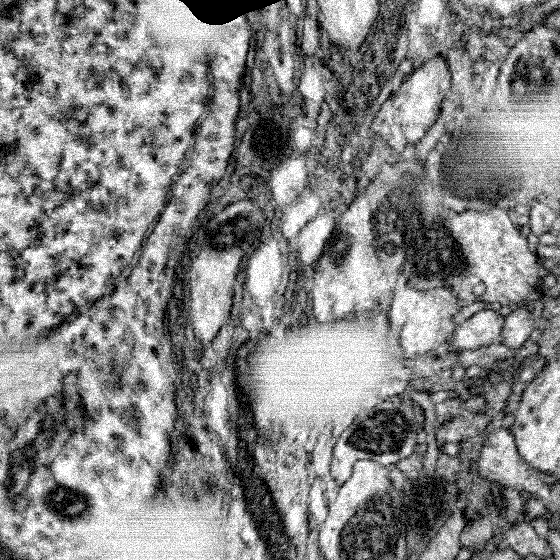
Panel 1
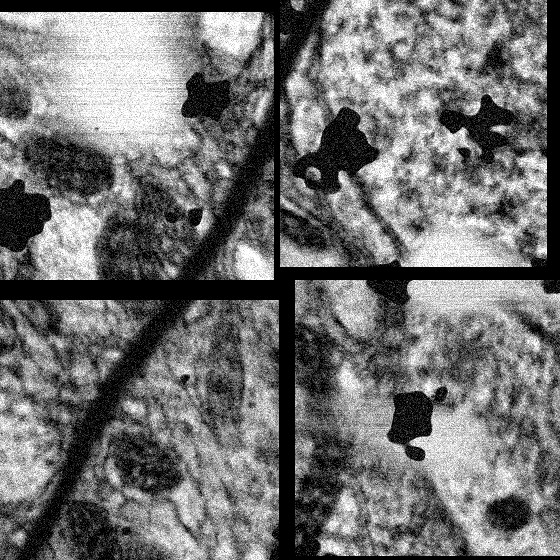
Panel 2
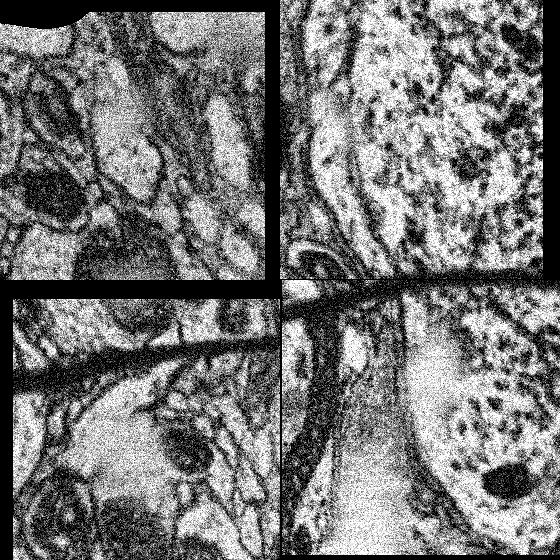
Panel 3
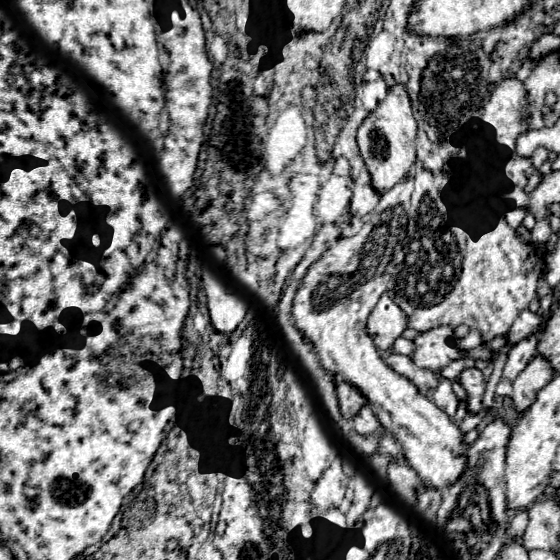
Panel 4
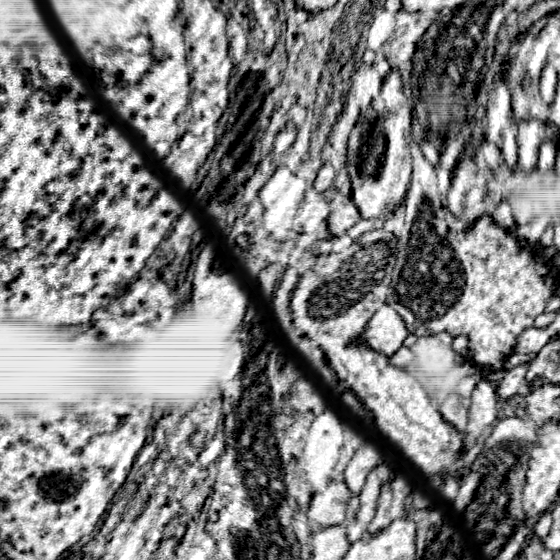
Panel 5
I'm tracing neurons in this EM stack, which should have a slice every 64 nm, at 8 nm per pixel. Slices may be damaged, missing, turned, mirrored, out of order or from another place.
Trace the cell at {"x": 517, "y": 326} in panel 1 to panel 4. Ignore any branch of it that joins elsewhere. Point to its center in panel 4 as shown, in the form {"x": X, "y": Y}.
{"x": 472, "y": 380}

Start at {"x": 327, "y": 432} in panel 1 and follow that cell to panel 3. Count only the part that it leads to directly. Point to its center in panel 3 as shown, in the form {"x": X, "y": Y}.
{"x": 252, "y": 490}

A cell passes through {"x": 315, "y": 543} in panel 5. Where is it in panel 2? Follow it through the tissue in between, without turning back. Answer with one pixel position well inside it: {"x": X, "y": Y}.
{"x": 225, "y": 558}

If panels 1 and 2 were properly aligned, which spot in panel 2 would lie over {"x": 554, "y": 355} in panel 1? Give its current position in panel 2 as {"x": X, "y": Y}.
{"x": 40, "y": 398}

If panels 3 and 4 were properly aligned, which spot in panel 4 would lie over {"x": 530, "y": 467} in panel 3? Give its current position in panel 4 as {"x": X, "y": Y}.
{"x": 53, "y": 480}

